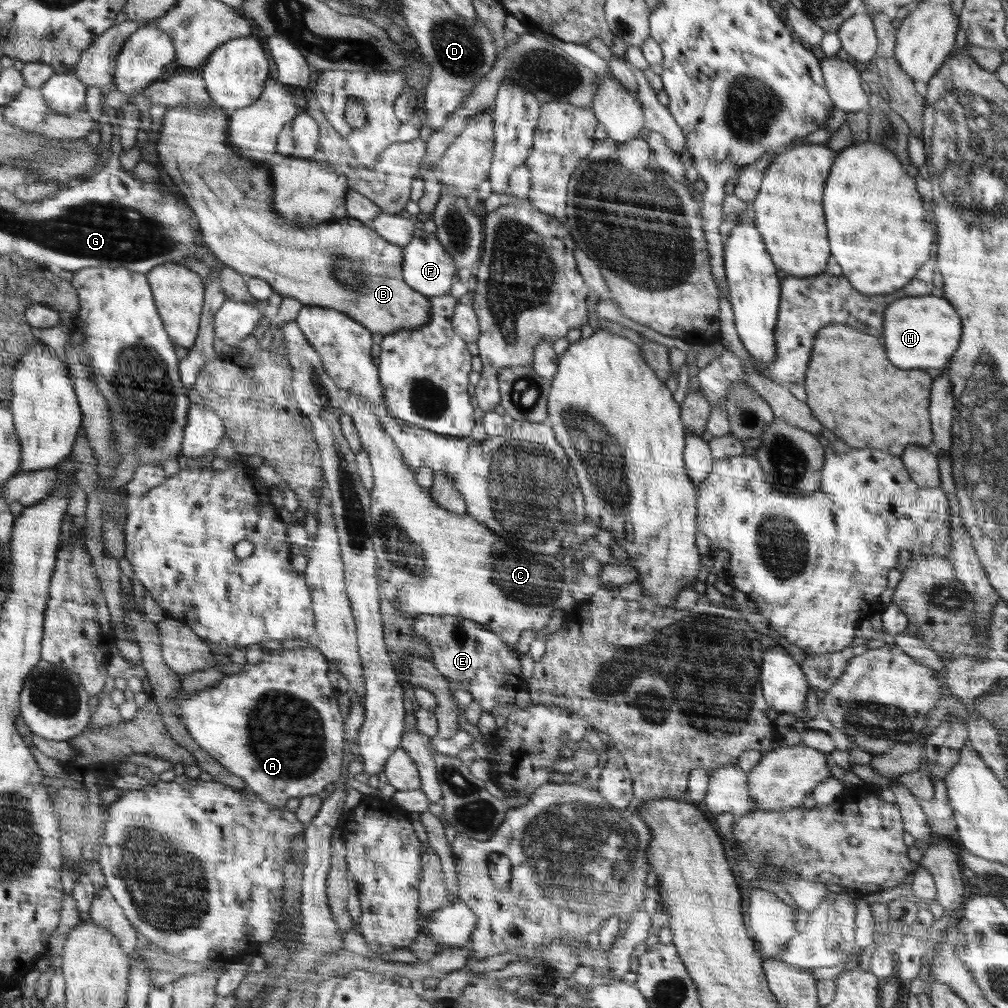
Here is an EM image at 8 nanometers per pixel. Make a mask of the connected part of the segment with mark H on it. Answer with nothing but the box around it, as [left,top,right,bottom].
[884,295,962,368]

